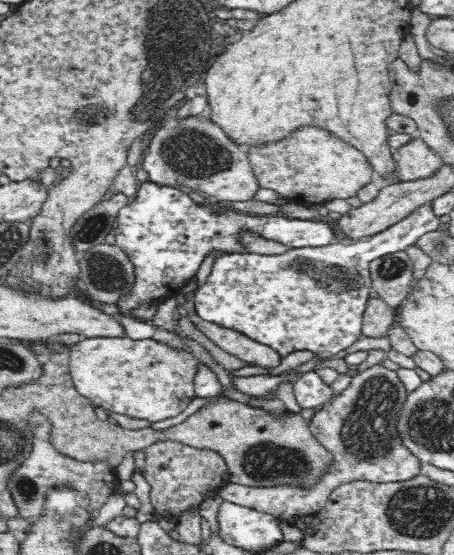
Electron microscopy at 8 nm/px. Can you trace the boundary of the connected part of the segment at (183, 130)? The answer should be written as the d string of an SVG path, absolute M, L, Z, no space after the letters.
M202 115L167 117L156 130L156 133L145 140L147 152L141 160L141 166L149 173L150 182L166 185L172 188L181 188L186 191L194 191L204 194L214 202L223 203L229 201L245 201L252 199L252 194L258 190L252 167L242 145L232 140L230 135L222 132L212 119Z

